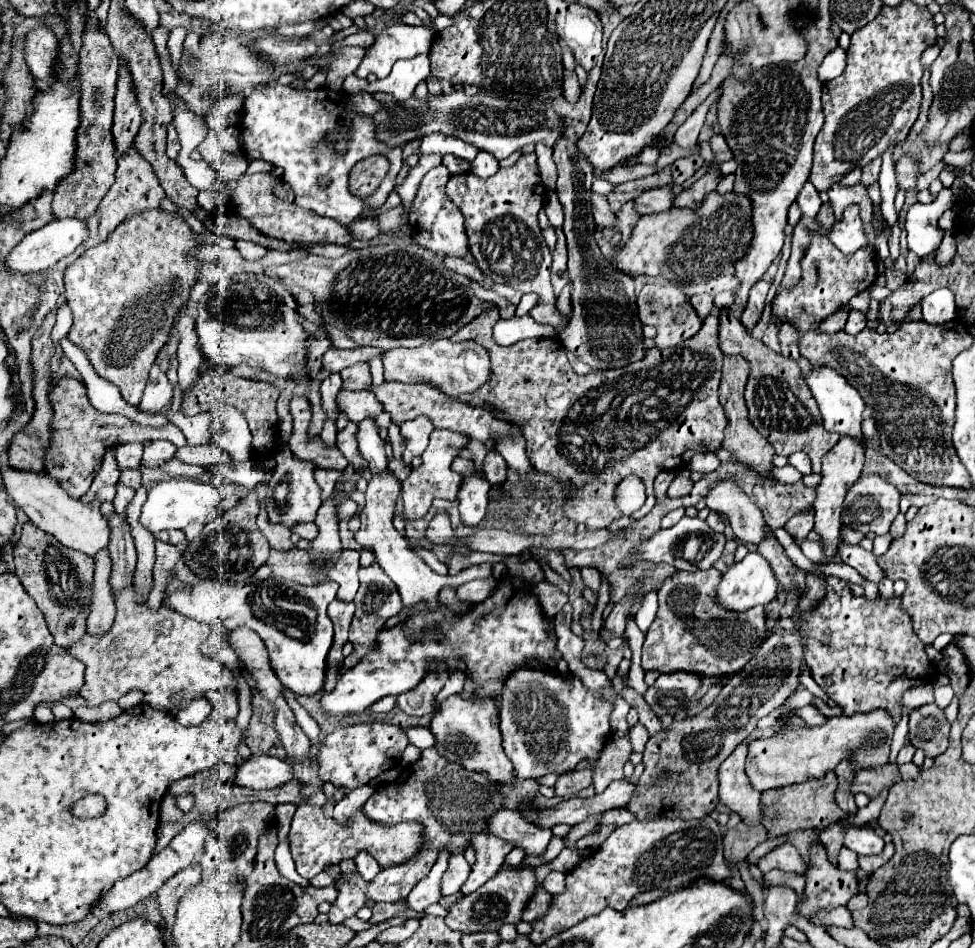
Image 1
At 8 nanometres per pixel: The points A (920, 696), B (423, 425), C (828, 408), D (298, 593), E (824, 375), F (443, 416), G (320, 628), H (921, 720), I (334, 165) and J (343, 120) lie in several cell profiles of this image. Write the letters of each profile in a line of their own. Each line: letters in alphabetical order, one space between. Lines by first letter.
A
B
C E
D G
F
H
I J

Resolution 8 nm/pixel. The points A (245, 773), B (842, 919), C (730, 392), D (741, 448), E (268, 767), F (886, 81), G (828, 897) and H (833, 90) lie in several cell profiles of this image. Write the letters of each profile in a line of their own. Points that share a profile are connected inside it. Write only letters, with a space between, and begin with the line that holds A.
A E
B
C D
F H
G

